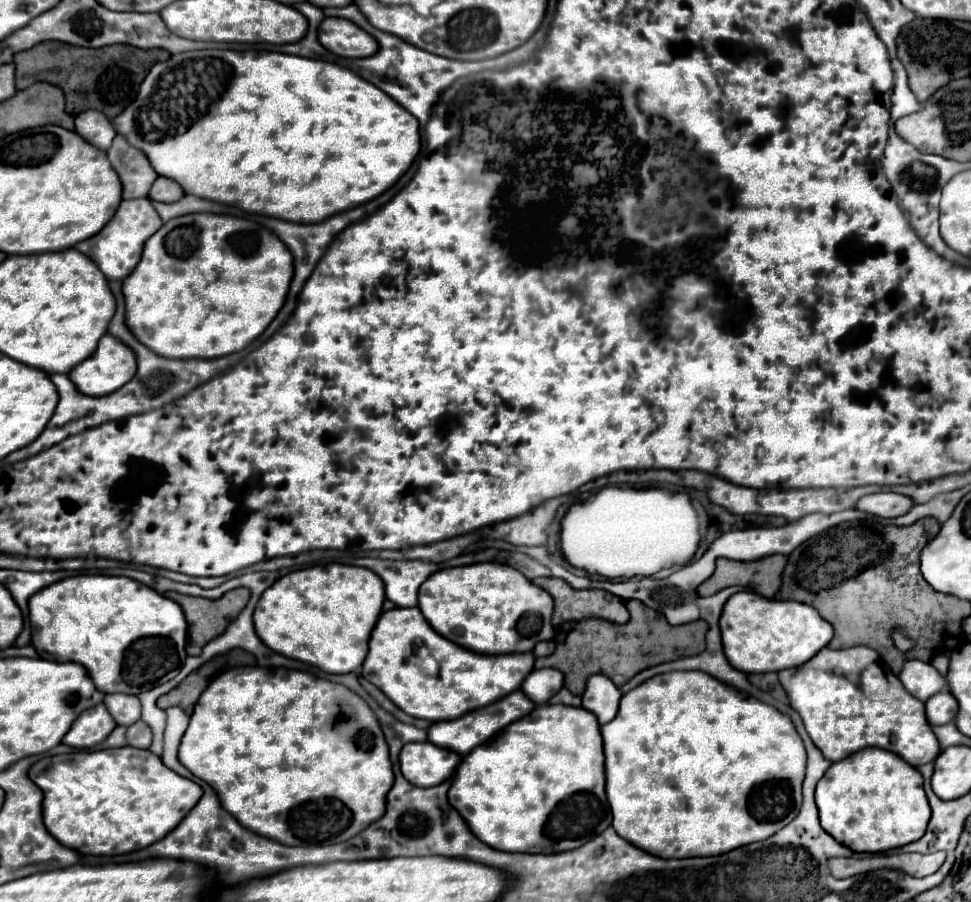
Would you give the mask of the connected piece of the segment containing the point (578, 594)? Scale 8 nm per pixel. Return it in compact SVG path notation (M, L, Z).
M537 578L533 584L547 590L555 600L555 626L583 618L601 618L613 624L625 624L629 620L625 602L605 590L575 590L559 578Z

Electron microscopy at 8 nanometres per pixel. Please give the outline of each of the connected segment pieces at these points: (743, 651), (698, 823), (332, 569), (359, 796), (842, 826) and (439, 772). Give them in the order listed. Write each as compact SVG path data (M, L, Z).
M753 592L733 594L719 620L723 650L729 664L741 672L779 672L797 668L815 656L833 638L833 628L815 608L801 602L767 600Z
M667 672L655 678L645 680L631 692L621 698L621 712L613 722L601 726L603 742L605 742L605 768L607 768L607 800L613 814L613 828L633 846L657 856L657 858L691 858L691 856L709 856L709 854L725 854L733 848L767 840L785 824L789 824L799 808L801 808L801 784L805 778L805 746L801 736L797 734L789 716L781 714L769 704L763 704L705 672Z
M347 564L303 568L279 578L271 588L263 592L253 614L255 632L267 648L281 656L317 666L327 674L349 674L359 670L367 656L369 634L383 610L383 600L385 590L381 580L377 580L377 576L373 576L373 572L365 568Z
M241 666L231 668L223 674L219 674L207 690L201 694L195 712L189 720L189 726L183 734L181 746L179 746L179 762L199 780L207 782L219 796L221 806L231 812L243 828L249 828L255 834L273 838L285 846L317 846L317 844L339 844L345 842L357 832L363 832L373 820L379 820L385 814L385 792L393 786L393 770L389 760L389 748L385 744L381 726L377 724L377 718L373 716L371 708L349 688L317 678L309 672L299 670L287 670L287 668L257 668L257 666Z
M863 748L853 756L831 764L815 790L819 824L837 842L853 852L883 854L917 842L931 818L923 790L923 776L897 754L881 748Z
M429 742L405 744L405 748L399 754L401 772L405 780L421 788L437 786L443 780L447 780L455 772L459 760L461 758L455 752L437 748Z

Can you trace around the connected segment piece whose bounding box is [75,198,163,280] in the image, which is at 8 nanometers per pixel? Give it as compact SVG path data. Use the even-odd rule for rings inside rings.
M147 198L123 200L121 206L117 208L115 216L109 220L109 224L99 234L95 234L93 238L79 242L75 248L81 254L85 254L87 258L91 258L99 266L99 270L105 274L107 280L123 280L137 266L145 240L149 236L153 236L161 226L163 226L163 220L155 212L151 200L147 200Z

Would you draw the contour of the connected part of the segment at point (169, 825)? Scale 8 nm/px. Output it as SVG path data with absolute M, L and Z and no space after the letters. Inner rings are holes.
M133 746L47 756L29 768L29 778L43 792L41 812L45 828L51 832L51 836L79 854L93 856L129 854L165 838L191 812L193 804L197 804L203 792L193 780L169 770L153 752Z

